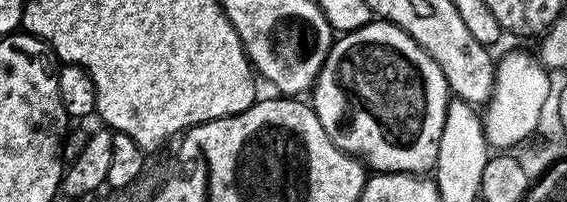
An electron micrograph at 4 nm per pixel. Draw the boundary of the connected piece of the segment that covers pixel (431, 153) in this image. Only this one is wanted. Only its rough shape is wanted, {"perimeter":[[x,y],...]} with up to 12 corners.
{"perimeter":[[379,18],[310,89],[330,142],[373,173],[431,173],[438,62]]}

